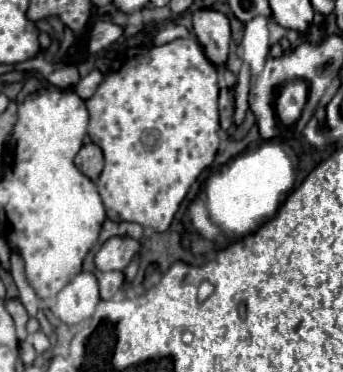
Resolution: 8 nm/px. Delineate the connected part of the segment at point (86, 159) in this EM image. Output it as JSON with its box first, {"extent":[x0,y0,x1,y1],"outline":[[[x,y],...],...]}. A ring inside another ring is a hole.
{"extent":[75,143,103,181],"outline":[[[87,143],[81,147],[81,151],[75,157],[75,165],[83,175],[87,175],[91,181],[97,181],[101,169],[103,169],[103,153],[95,143]]]}

